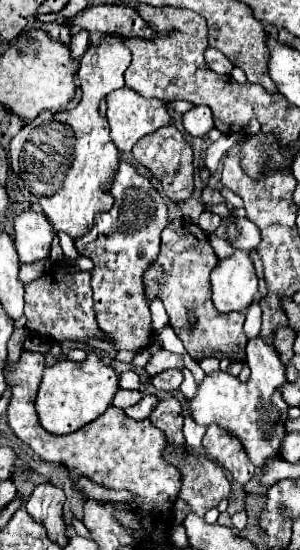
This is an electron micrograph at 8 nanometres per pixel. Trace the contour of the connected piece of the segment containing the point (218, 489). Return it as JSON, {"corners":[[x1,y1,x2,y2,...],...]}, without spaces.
{"corners":[[166,444,164,460,168,460,168,464,174,464,174,468,178,468,180,480,182,480,178,500,186,502,190,512,194,512,198,516,204,516,210,508,216,508,222,498,230,498,230,482,228,482,226,474,222,472,222,466,218,466,210,458,198,456,192,450,176,452,176,448,170,448,170,444]]}

